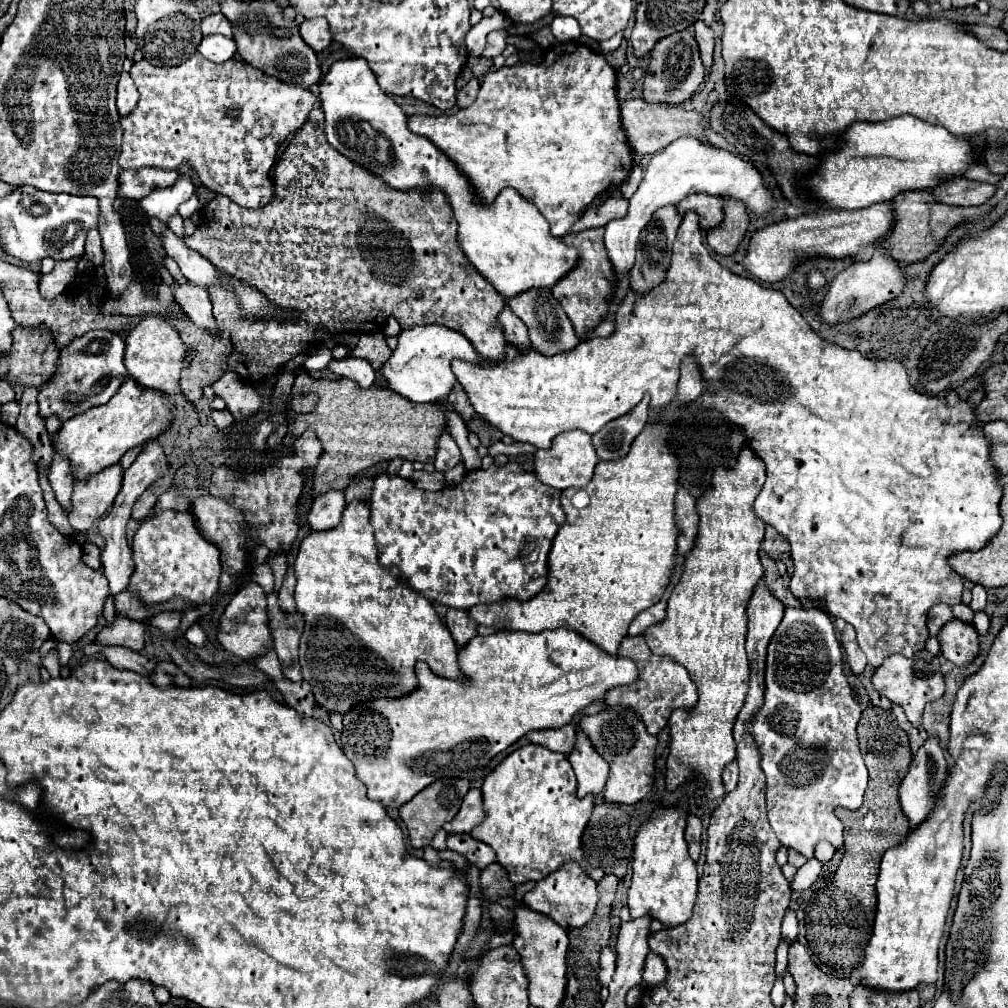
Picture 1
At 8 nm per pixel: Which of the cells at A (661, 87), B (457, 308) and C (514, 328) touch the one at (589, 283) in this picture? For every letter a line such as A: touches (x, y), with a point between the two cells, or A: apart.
A: apart
B: apart
C: apart

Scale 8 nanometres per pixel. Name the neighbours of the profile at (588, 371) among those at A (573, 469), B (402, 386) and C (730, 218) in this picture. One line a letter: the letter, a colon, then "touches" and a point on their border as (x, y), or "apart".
A: touches (561, 433)
B: touches (460, 359)
C: touches (707, 244)

